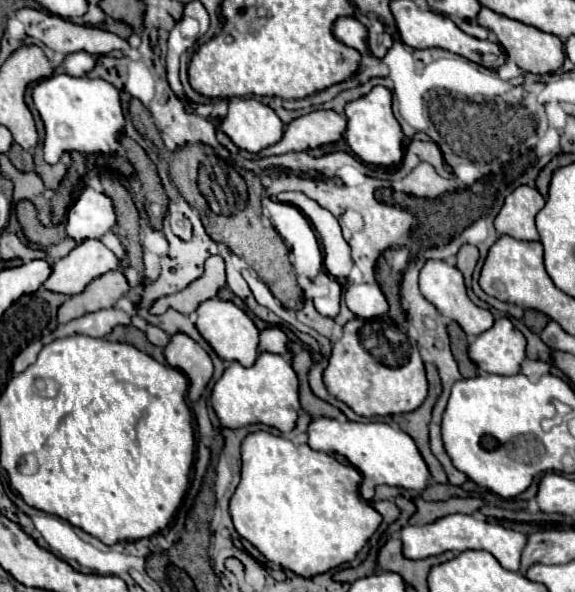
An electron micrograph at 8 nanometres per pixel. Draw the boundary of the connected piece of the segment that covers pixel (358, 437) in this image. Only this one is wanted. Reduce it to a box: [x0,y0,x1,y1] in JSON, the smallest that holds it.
[307,417,429,499]

